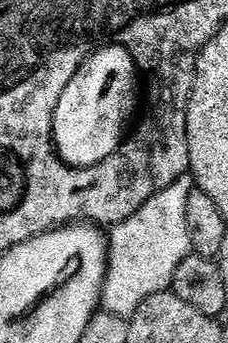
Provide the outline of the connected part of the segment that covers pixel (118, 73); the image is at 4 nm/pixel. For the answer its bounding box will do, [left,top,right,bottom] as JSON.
[53,45,139,166]

